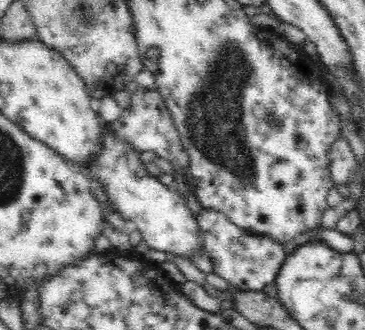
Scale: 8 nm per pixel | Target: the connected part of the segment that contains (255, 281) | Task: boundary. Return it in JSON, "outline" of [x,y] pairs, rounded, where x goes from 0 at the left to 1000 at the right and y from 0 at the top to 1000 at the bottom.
{"outline":[[[559,633],[534,667],[545,694],[548,758],[575,782],[581,824],[614,845],[619,864],[641,864],[658,882],[712,882],[729,861],[753,855],[773,788],[786,776],[775,736],[729,709],[652,688],[592,633]]]}

